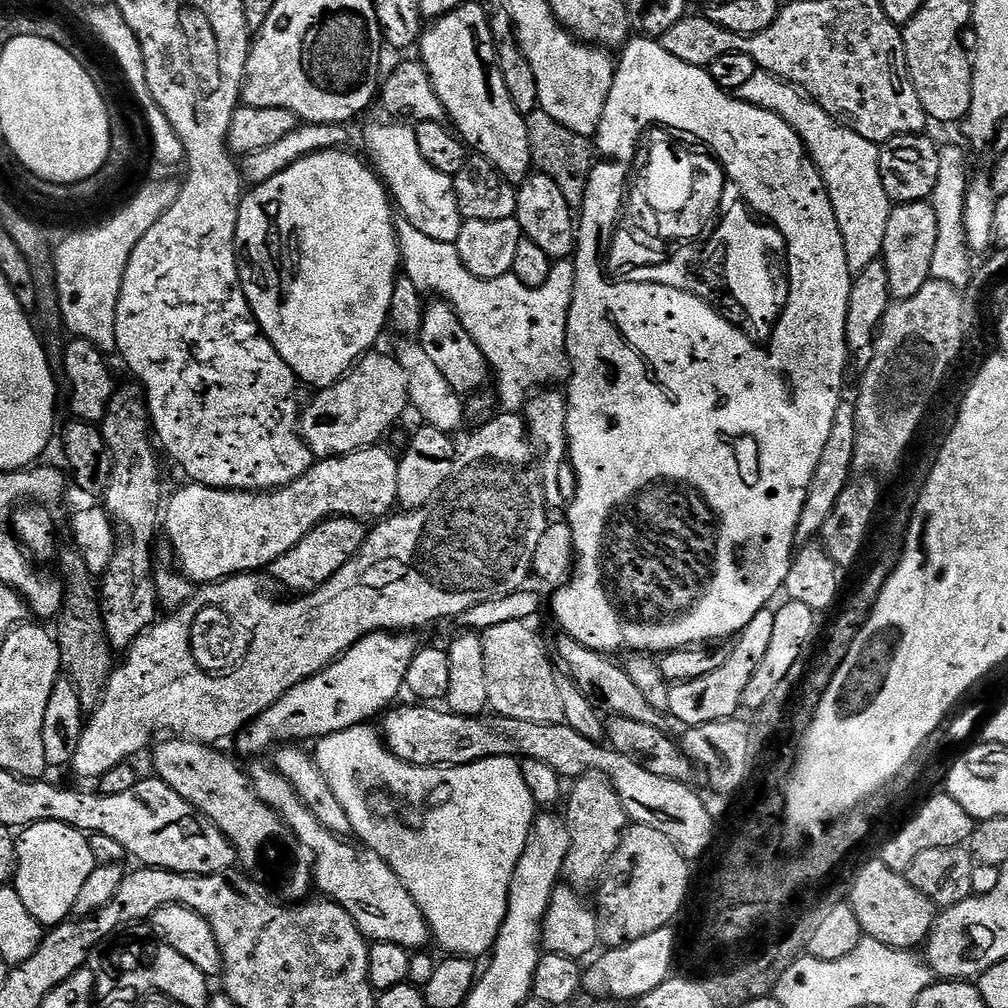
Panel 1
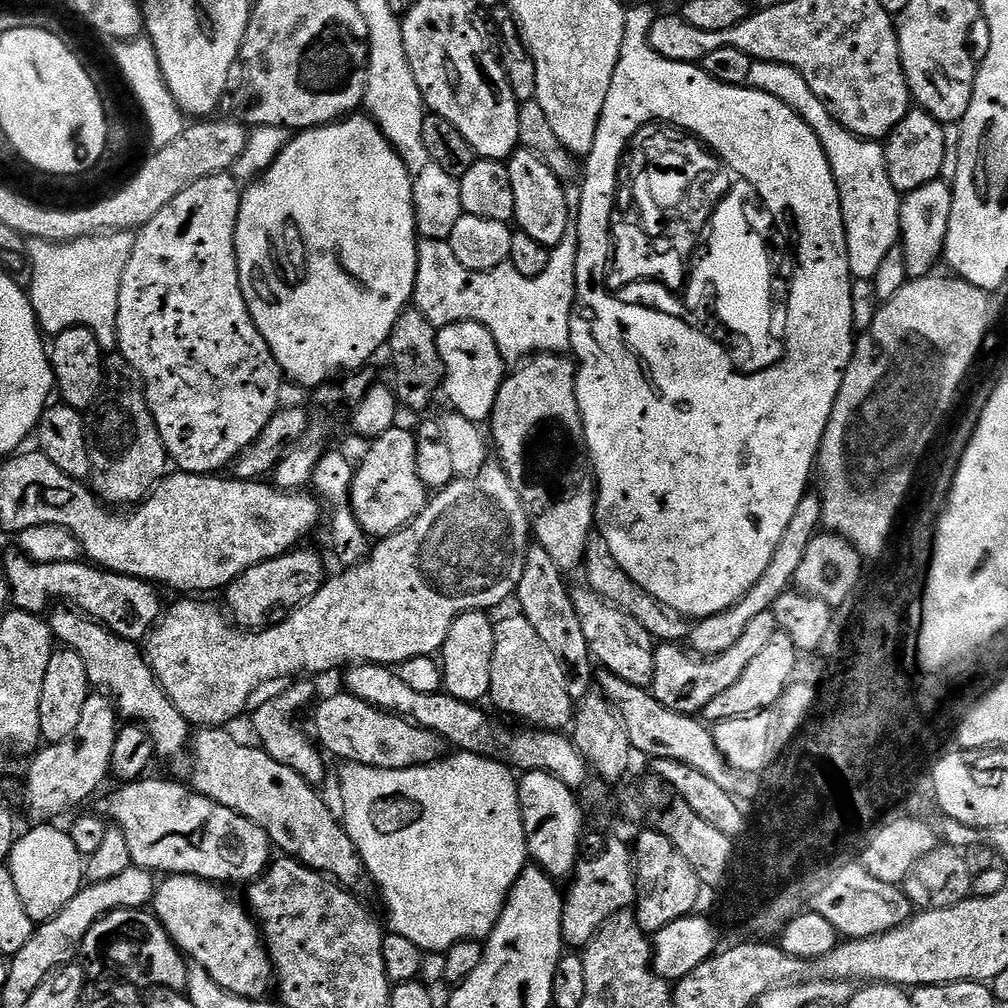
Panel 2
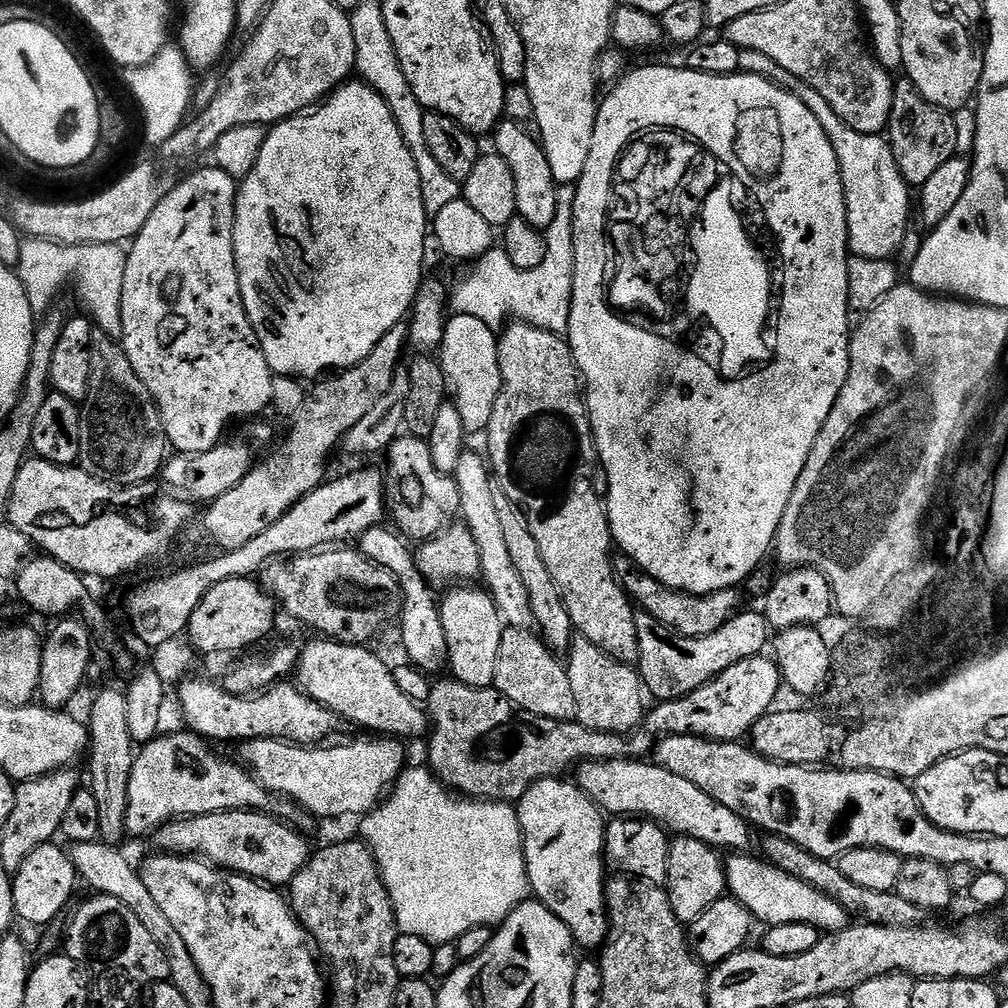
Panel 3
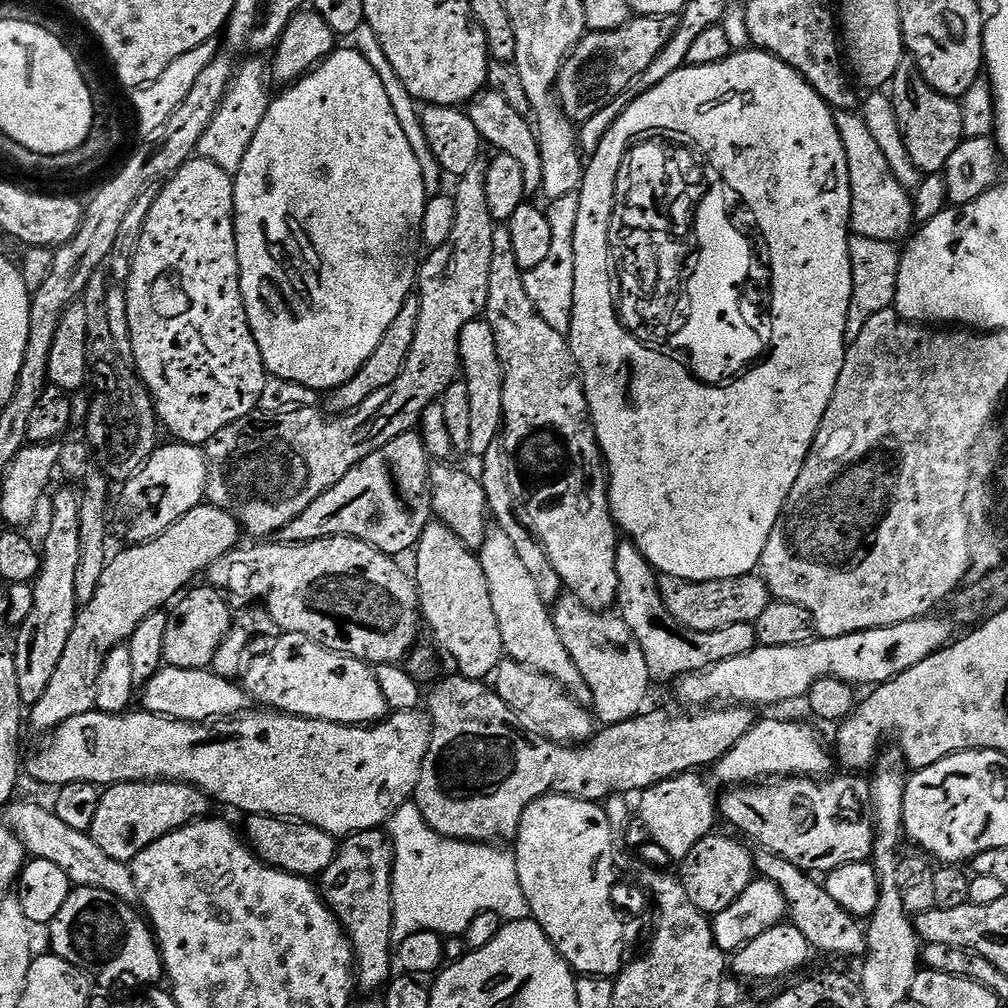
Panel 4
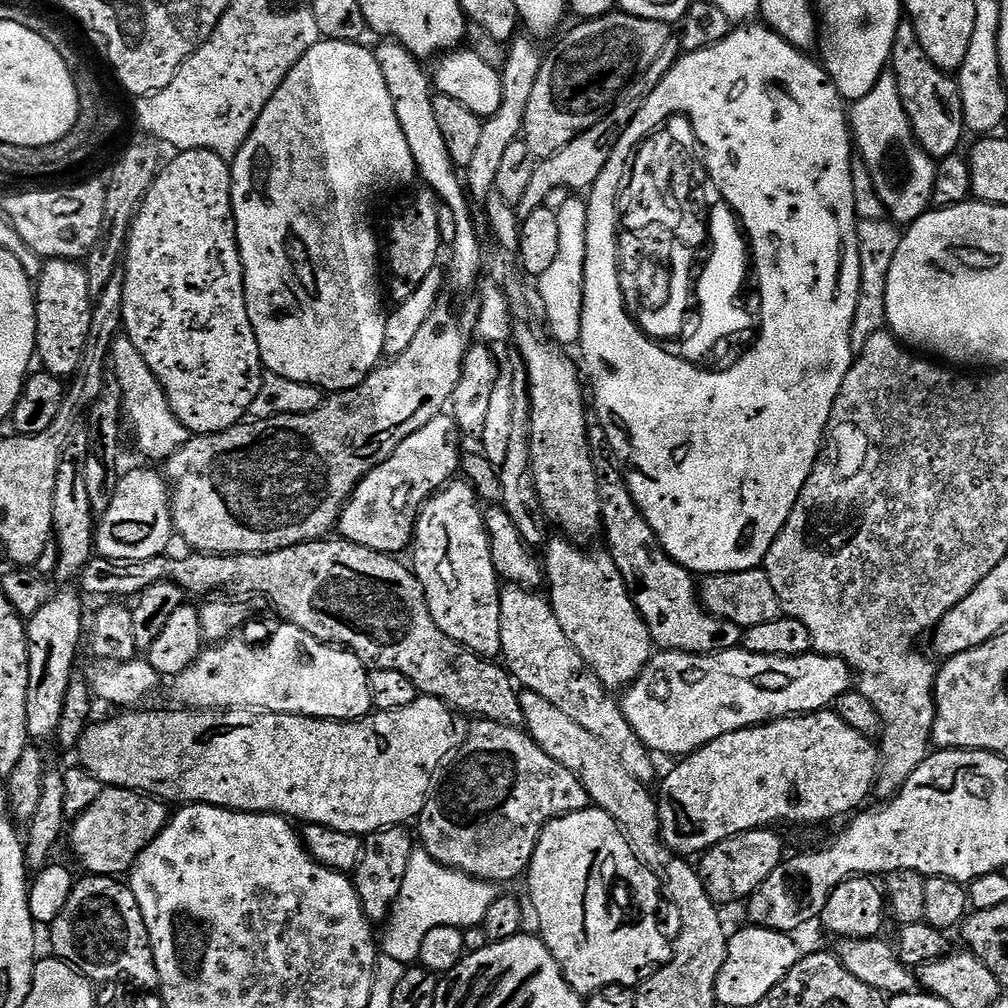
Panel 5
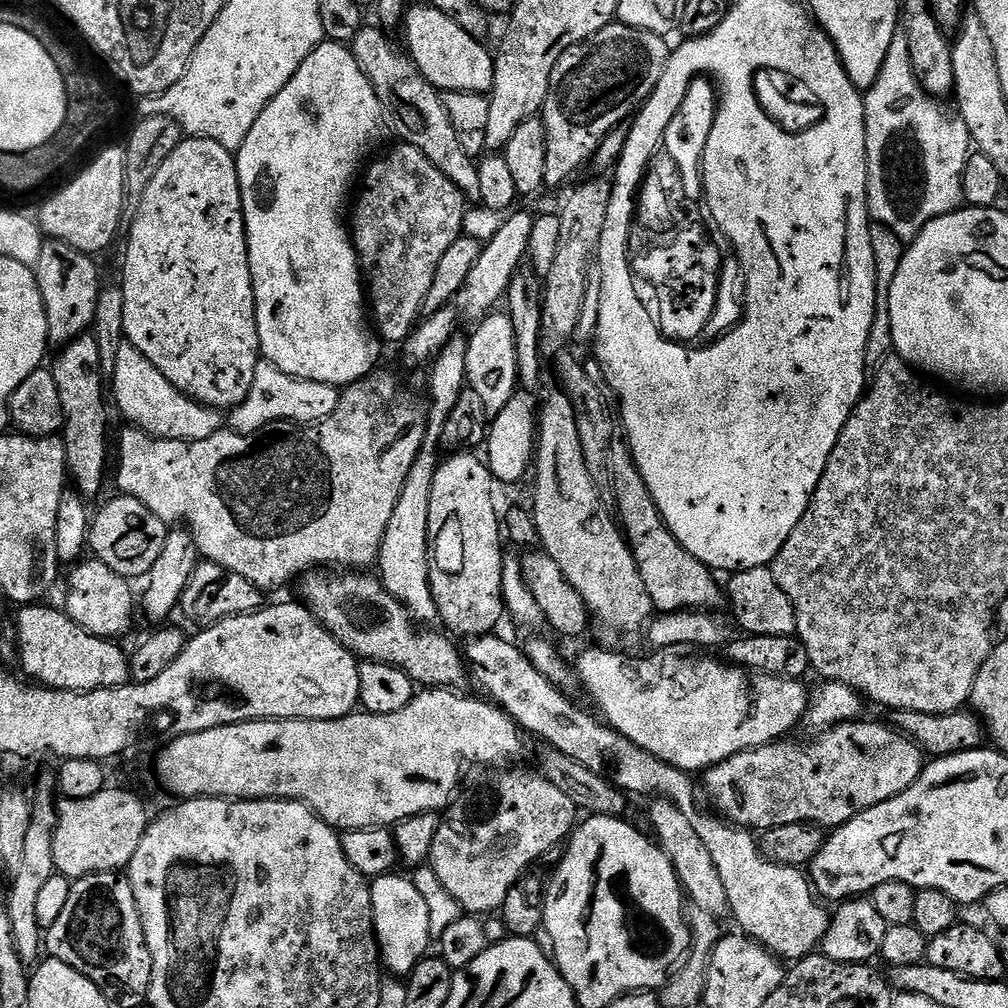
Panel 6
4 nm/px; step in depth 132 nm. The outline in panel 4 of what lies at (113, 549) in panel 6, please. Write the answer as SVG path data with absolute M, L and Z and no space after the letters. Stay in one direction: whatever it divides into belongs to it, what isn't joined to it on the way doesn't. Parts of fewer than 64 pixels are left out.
M179 442L161 443L154 450L138 475L129 478L124 488L124 520L128 523L129 541L145 542L154 539L171 524L178 522L188 511L205 503L208 494L208 457L203 447Z

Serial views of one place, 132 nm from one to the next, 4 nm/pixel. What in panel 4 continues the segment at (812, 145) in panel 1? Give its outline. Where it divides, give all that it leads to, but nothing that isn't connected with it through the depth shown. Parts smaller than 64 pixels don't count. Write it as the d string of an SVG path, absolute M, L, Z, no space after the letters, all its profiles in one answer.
M839 109L835 114L835 125L838 126L839 137L842 138L843 149L846 150L847 169L850 172L851 182L851 231L858 236L875 238L878 241L890 241L897 243L900 238L905 239L909 235L910 226L913 227L913 199L909 191L905 189L891 172L882 149L873 138L870 129L862 117L853 111Z

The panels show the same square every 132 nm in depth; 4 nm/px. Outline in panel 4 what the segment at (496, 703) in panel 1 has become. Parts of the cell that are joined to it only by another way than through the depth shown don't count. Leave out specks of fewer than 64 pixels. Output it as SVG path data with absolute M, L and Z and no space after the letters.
M505 658L494 673L494 687L502 702L522 718L529 730L553 740L555 744L587 744L598 731L593 713L581 701L570 695L554 678L527 668L522 662Z

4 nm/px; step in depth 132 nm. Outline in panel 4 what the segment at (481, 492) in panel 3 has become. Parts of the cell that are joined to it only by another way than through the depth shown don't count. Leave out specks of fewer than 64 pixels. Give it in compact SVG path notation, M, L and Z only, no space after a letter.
M499 526L489 531L478 555L486 574L486 582L490 586L494 618L498 618L498 630L502 630L505 657L554 678L577 700L591 701L592 692L574 664L574 659L570 658L569 651L562 644L559 630L555 628L553 609L544 601L542 594L538 594L538 585L534 583L534 578L526 571L526 566L522 563L522 558L518 558L510 538L506 538Z

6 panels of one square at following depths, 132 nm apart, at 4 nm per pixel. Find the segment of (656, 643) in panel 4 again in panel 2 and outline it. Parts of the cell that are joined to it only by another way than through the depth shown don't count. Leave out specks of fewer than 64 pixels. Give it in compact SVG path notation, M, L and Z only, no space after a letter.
M772 612L758 614L758 618L750 622L746 634L742 634L741 640L731 650L711 658L701 658L676 642L661 643L654 658L654 678L650 691L658 702L662 702L662 706L680 712L683 716L703 713L704 707L714 702L722 690L730 690L730 686L742 678L742 670L754 662L754 657L766 647L770 638L774 638L777 630L778 625Z

